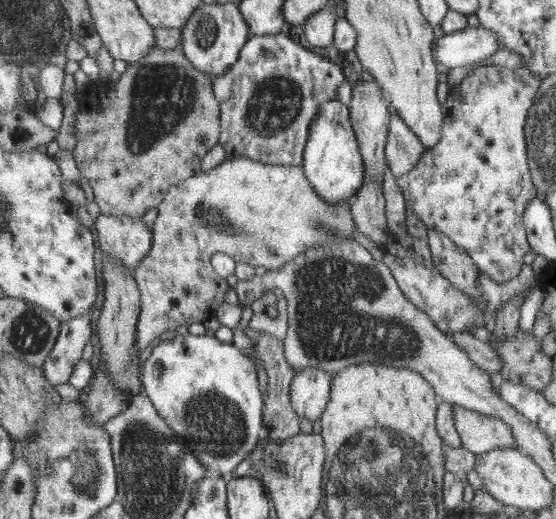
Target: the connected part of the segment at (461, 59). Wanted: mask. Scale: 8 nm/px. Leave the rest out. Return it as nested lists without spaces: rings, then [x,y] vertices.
[[[467,27],[455,33],[444,34],[436,41],[434,56],[436,62],[450,68],[478,64],[498,52],[498,34],[484,28]]]

